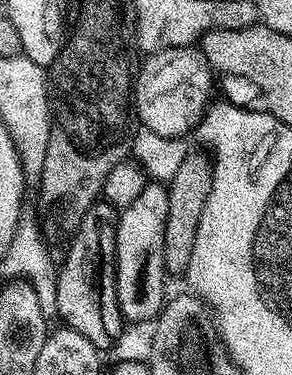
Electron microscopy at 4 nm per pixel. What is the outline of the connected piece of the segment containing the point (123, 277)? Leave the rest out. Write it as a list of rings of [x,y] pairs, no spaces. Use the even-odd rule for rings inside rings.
[[[149,182],[135,202],[120,209],[117,217],[117,237],[115,238],[115,258],[117,259],[117,305],[126,321],[141,324],[144,320],[156,321],[167,303],[165,296],[165,255],[163,254],[163,234],[167,230],[167,198],[169,189],[164,183]]]

